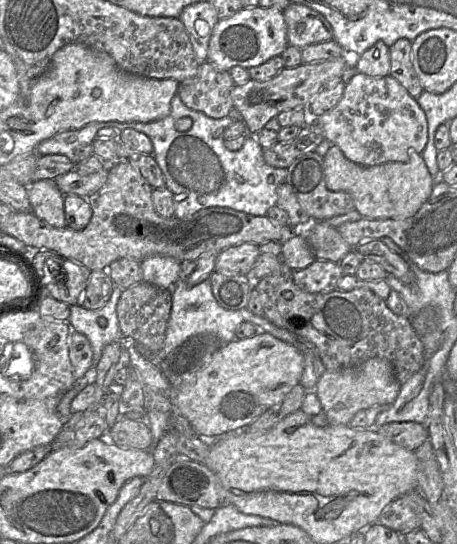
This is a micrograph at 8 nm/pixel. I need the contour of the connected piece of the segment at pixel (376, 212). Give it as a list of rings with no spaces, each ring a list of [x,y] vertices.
[[[333,144],[323,158],[327,188],[348,193],[354,201],[355,210],[367,219],[403,220],[414,216],[430,197],[435,184],[422,154],[412,154],[405,163],[362,166],[346,158]]]

